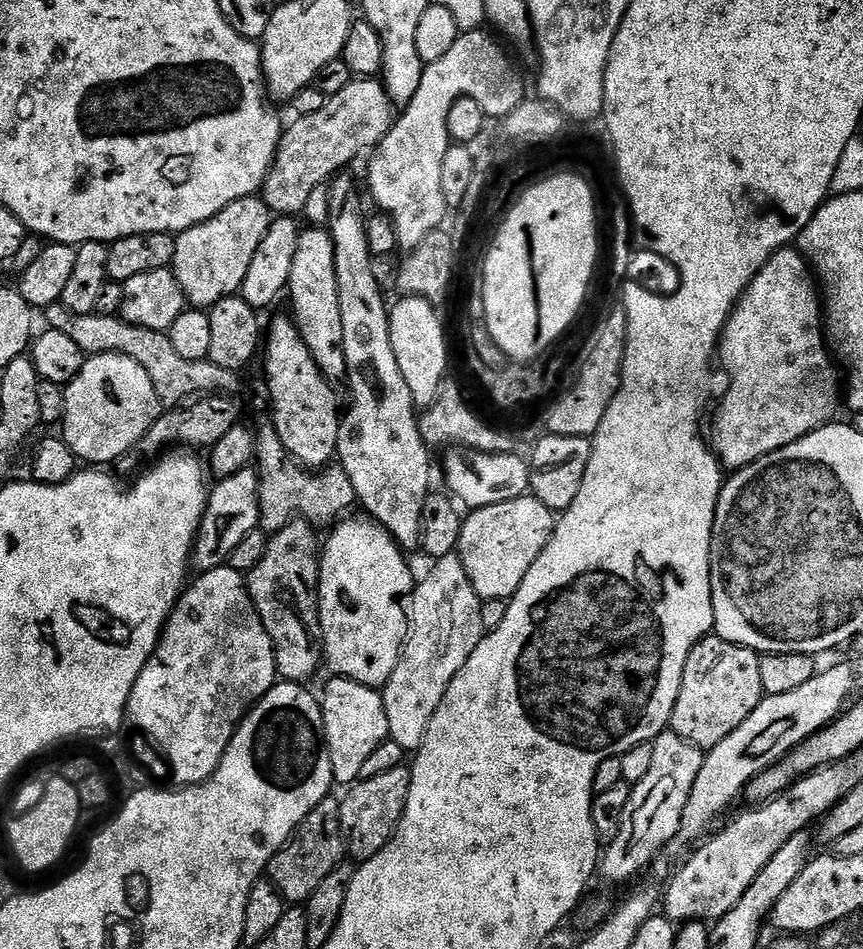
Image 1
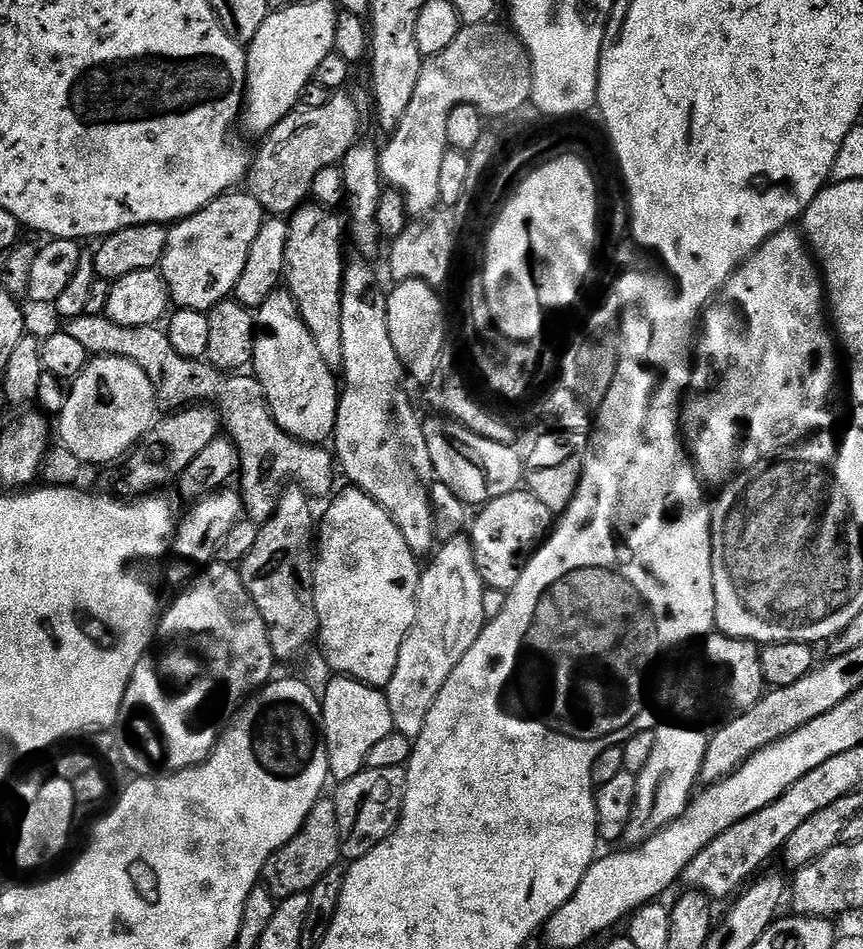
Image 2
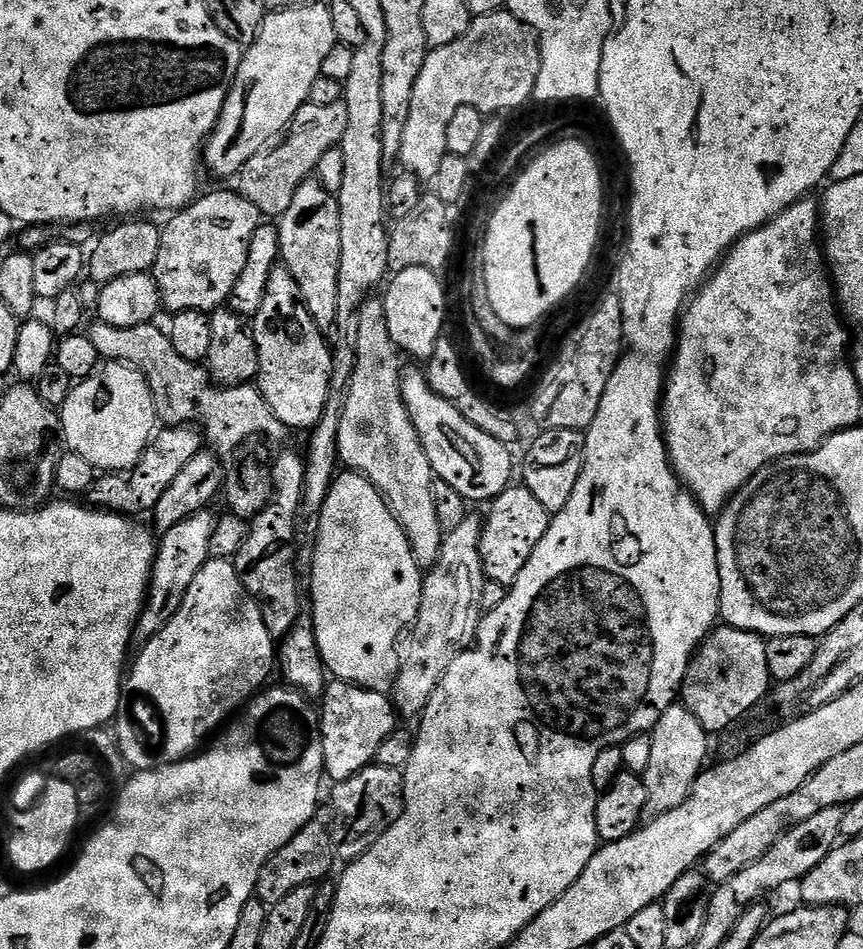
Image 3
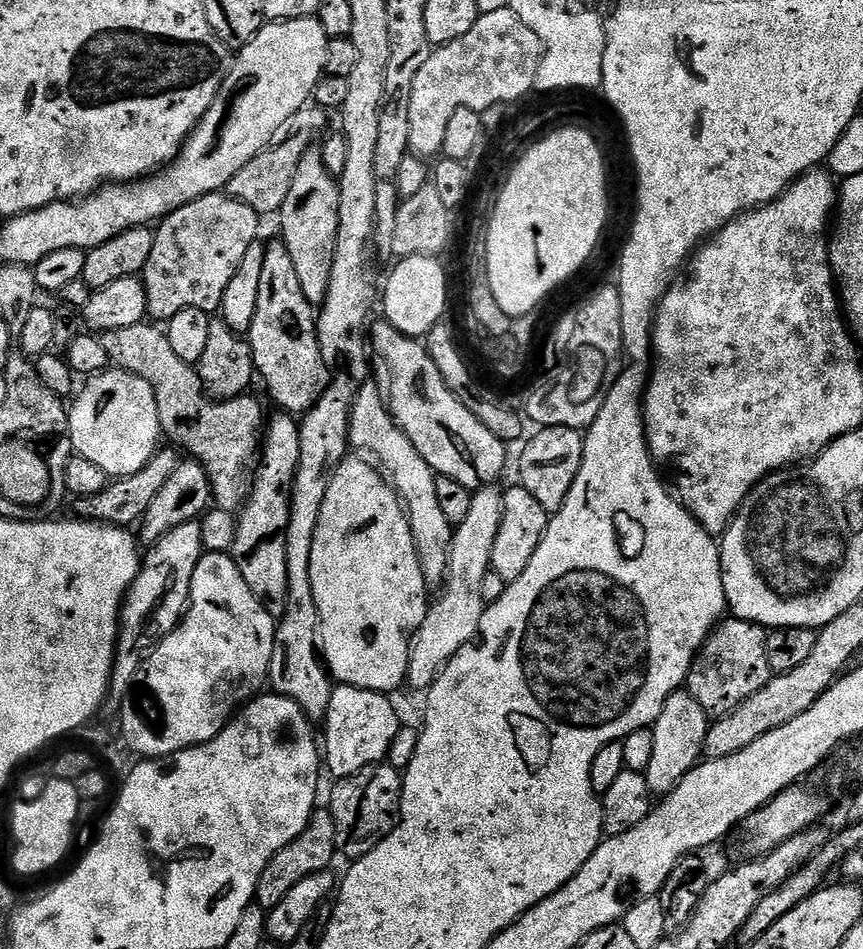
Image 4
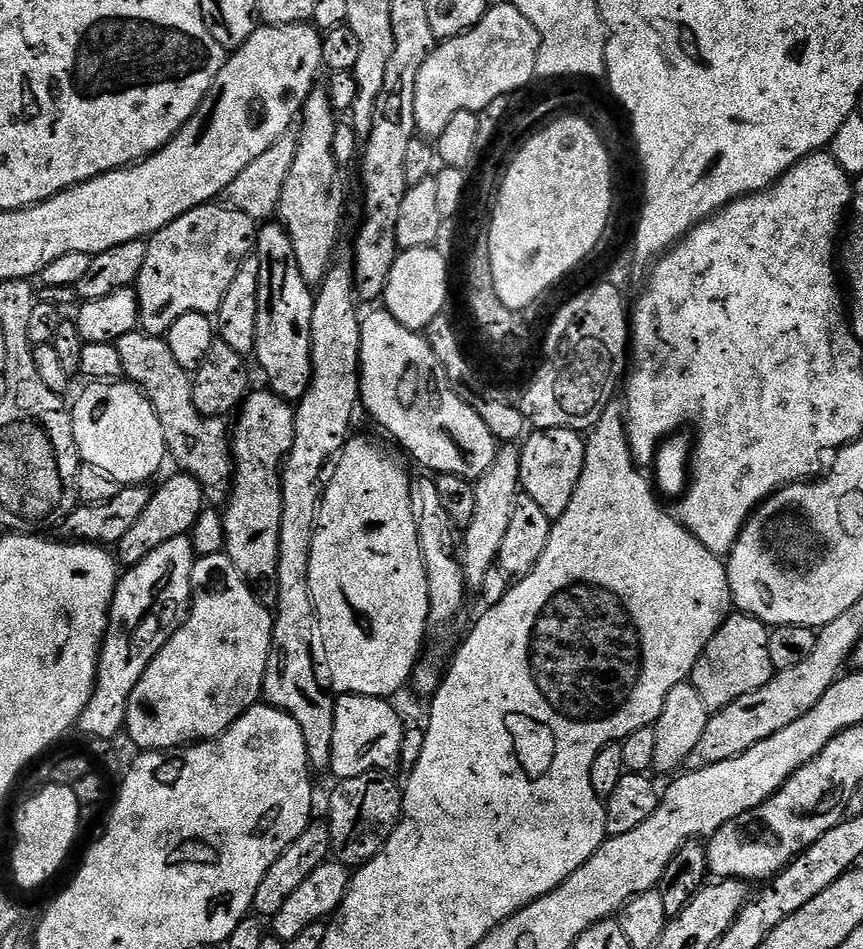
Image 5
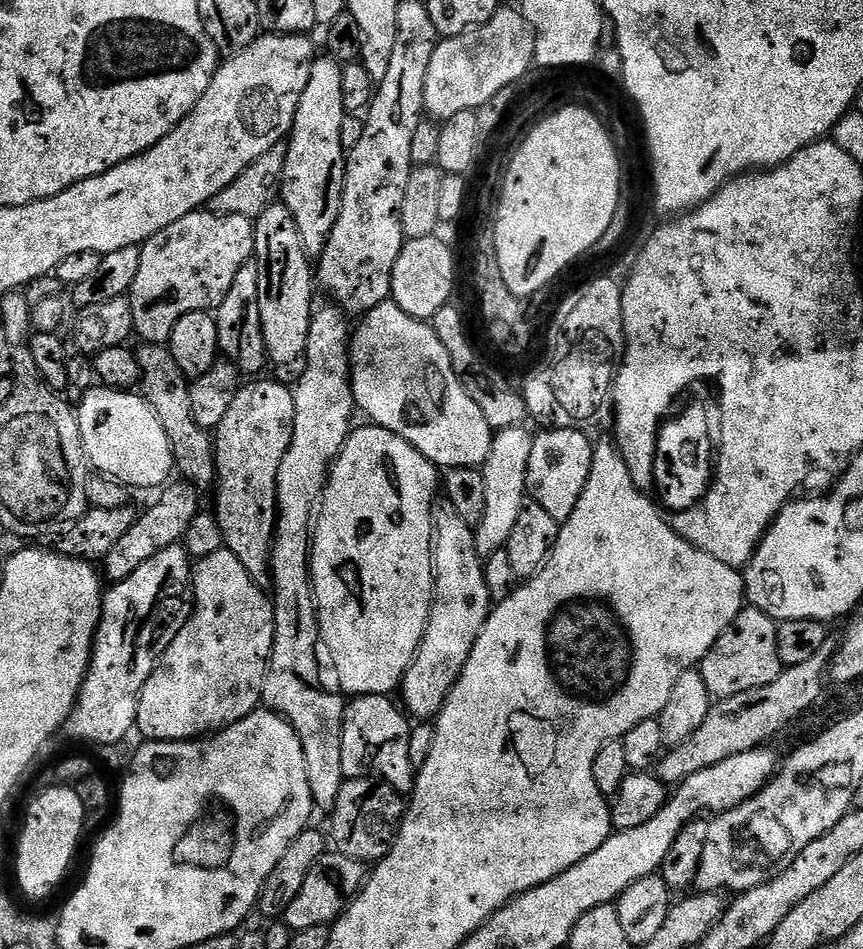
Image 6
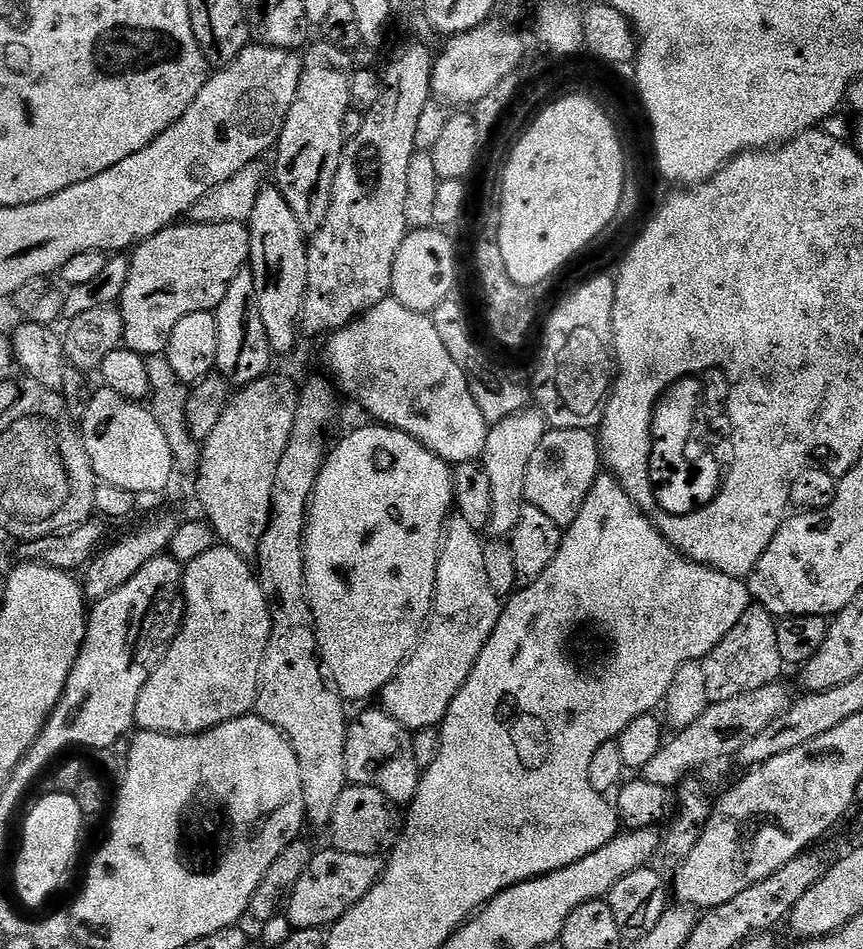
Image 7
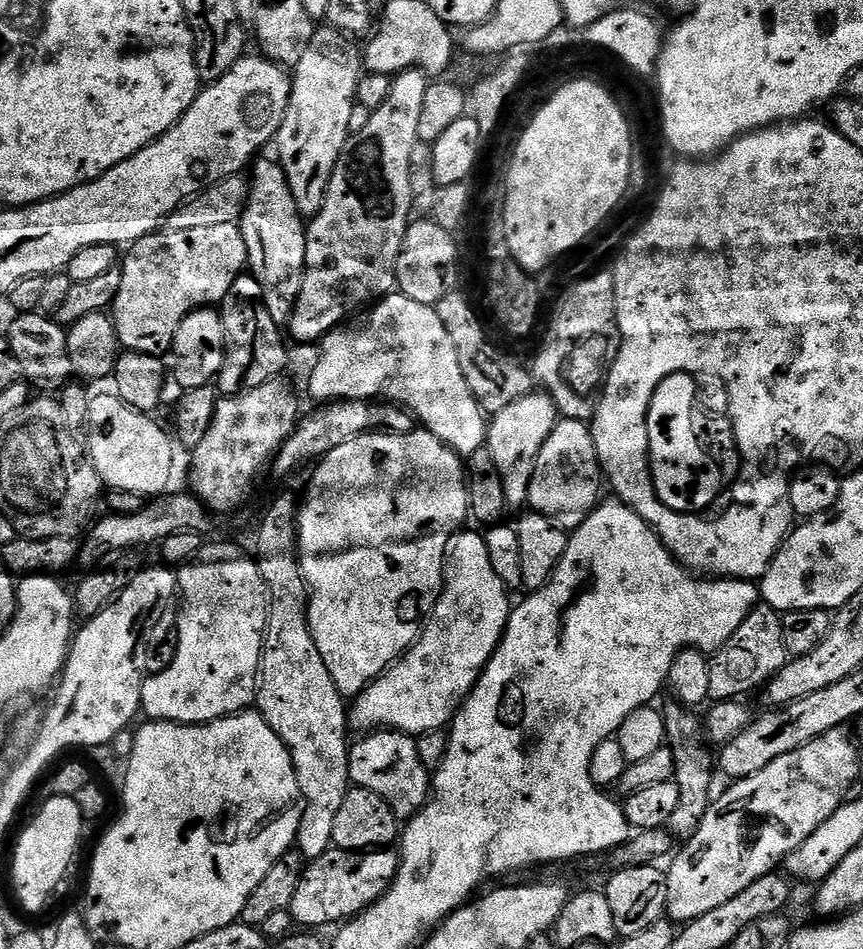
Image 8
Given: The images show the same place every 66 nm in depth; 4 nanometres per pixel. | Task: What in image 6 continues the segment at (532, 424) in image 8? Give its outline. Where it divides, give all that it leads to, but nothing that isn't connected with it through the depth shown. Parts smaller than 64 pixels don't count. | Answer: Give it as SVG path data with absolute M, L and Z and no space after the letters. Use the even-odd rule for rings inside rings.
M527 427L502 428L492 437L490 454L482 465L484 481L486 482L486 514L482 522L475 525L476 550L481 557L487 558L495 552L501 551L507 545L510 534L514 531L514 525L518 522L518 514L522 514L528 496L528 483L526 482L526 470L530 466L530 450L532 449L533 433L527 432Z

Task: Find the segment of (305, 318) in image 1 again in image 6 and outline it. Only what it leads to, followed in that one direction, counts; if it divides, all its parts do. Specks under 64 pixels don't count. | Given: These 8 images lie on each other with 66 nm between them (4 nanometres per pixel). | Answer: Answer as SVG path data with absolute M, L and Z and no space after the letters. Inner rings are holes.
M321 55L310 70L310 82L302 90L302 102L294 114L290 139L286 144L286 166L282 170L282 202L294 214L302 246L310 258L319 258L342 206L342 186L346 151L342 146L341 126L346 115L342 102L342 64Z

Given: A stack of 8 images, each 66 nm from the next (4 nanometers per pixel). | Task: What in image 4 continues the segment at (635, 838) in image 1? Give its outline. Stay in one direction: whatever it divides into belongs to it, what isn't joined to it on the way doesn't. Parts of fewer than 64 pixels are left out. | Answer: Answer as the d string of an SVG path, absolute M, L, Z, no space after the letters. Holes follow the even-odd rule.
M686 690L670 694L662 714L658 714L651 730L654 734L654 755L650 758L647 770L648 785L653 794L667 794L676 789L686 778L688 771L701 763L704 755L704 743L708 737L710 717L704 713L702 706Z

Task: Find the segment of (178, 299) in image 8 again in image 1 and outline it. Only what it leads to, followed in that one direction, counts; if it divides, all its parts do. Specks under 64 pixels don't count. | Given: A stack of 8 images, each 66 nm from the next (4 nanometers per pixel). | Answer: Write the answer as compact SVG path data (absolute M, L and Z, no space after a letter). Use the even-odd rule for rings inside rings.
M247 196L244 200L226 206L214 218L179 233L175 237L174 258L170 265L182 286L185 301L193 309L207 310L227 296L235 296L246 278L250 261L262 246L266 230L272 225L274 214L265 206L263 199Z

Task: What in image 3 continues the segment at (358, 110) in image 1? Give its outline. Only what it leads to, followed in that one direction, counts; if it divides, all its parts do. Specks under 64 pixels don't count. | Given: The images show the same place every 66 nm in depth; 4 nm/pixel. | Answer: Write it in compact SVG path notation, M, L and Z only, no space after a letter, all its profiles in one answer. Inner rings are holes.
M343 102L334 106L303 104L290 131L283 137L284 144L277 143L254 154L254 158L250 158L250 162L240 168L240 195L258 206L261 217L278 218L286 214L290 202L294 202L294 194L298 194L298 186L302 186L302 182L306 182L315 173L322 154L331 148L340 147L342 134L346 134L346 106Z

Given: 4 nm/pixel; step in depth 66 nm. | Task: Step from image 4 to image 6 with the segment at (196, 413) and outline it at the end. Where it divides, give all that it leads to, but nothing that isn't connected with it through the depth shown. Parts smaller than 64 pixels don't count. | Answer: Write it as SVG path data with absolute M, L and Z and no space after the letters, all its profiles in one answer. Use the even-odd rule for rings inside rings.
M144 344L136 352L136 361L140 367L140 383L142 395L154 410L158 422L162 422L162 430L166 430L166 438L170 442L172 462L177 473L181 472L183 479L197 490L211 489L216 483L216 449L209 429L202 428L194 422L194 414L190 414L190 380L183 370L174 362L171 351L159 344Z

